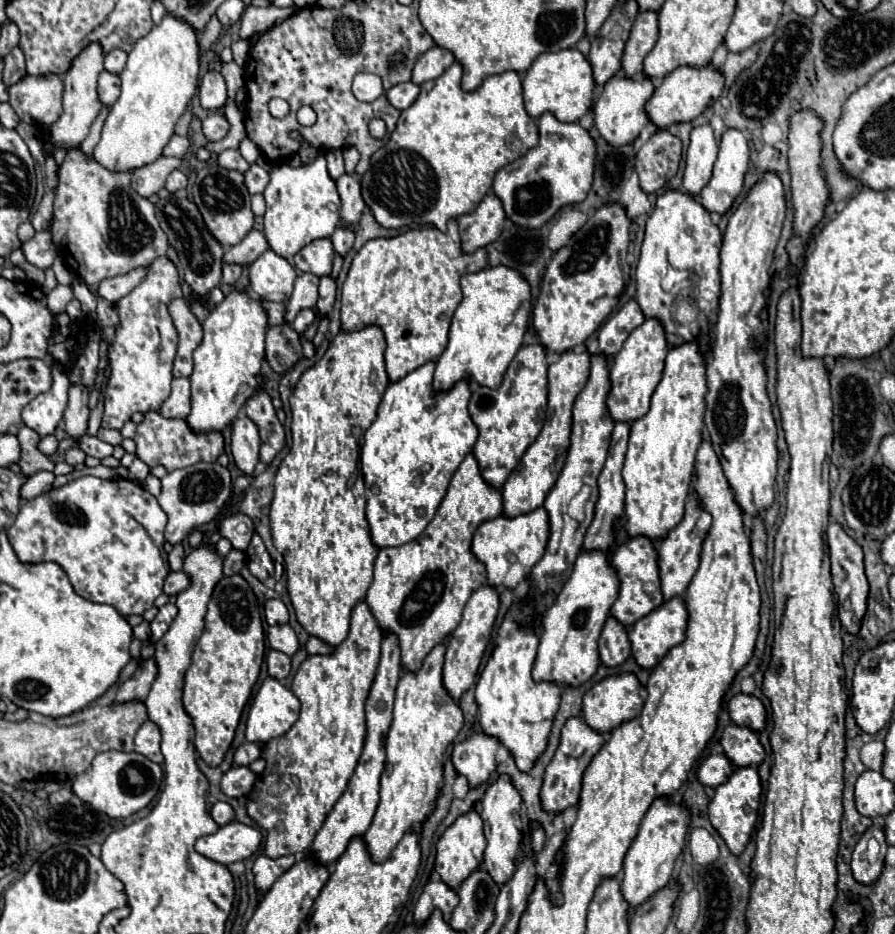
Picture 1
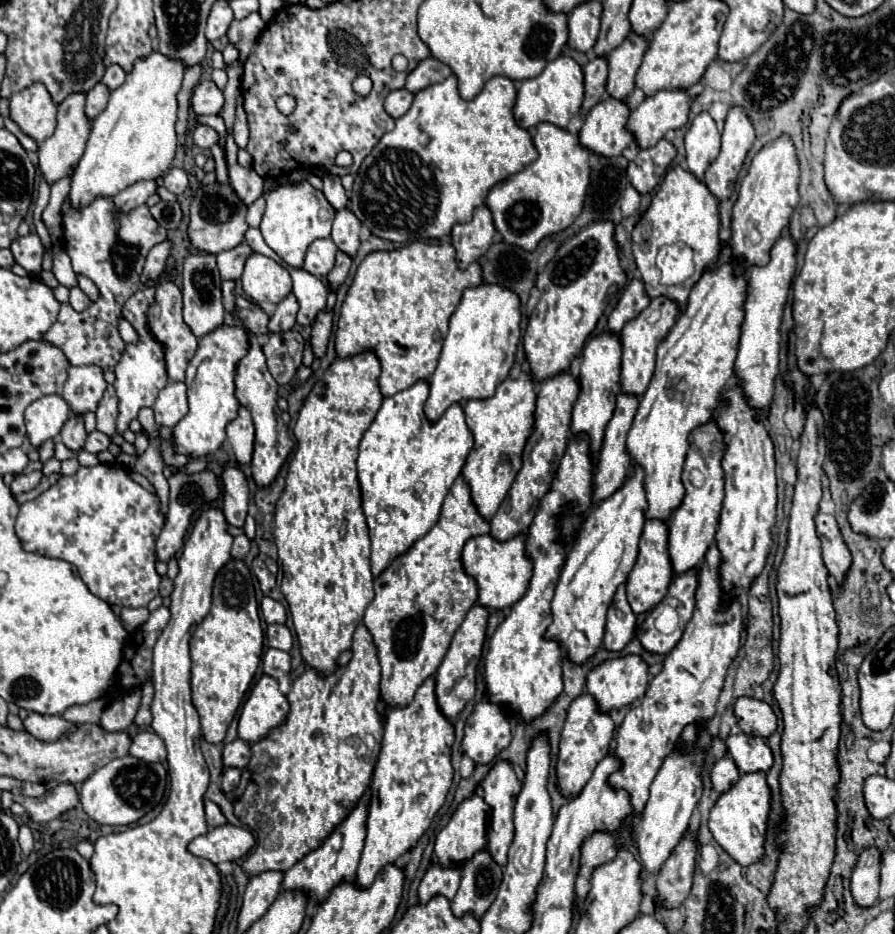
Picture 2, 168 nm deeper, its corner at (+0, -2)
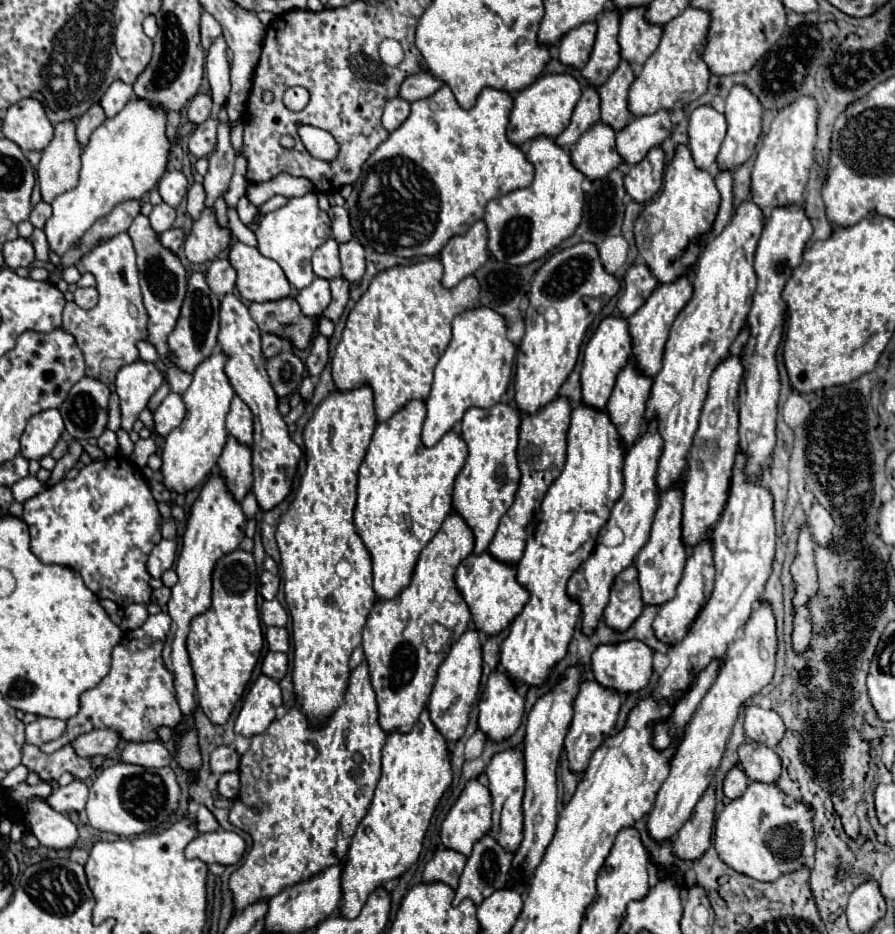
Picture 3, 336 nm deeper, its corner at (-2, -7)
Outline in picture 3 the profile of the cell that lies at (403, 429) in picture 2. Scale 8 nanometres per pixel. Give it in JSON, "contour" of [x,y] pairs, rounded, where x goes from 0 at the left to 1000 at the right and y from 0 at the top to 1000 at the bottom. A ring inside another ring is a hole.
{"contour":[[[459,428],[448,439],[444,439],[435,450],[423,452],[410,480],[408,493],[403,495],[400,503],[397,565],[415,593],[417,632],[421,634],[423,640],[441,640],[444,634],[448,634],[448,630],[457,625],[466,595],[477,585],[477,580],[488,572],[495,557],[504,548],[506,518],[524,484],[520,471],[508,460],[502,460],[486,478],[477,480],[470,473],[473,450],[475,450],[475,430]]]}

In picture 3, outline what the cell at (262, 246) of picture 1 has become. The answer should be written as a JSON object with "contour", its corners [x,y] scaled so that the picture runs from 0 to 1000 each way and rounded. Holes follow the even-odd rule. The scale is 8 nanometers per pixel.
{"contour":[[[242,276],[236,281],[231,289],[231,302],[242,317],[258,315],[263,310],[263,300],[265,300],[265,291],[254,276]]]}

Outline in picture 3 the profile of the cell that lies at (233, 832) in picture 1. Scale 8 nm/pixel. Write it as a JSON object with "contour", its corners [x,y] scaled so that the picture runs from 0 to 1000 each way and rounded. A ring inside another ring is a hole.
{"contour":[[[242,889],[234,893],[225,893],[207,908],[209,919],[222,919],[229,925],[265,925],[272,919],[274,899],[265,891]]]}

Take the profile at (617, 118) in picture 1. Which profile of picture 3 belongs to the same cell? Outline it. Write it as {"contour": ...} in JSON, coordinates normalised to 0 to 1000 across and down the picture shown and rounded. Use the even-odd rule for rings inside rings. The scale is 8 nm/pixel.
{"contour":[[[676,131],[660,135],[645,154],[640,154],[638,171],[640,178],[660,193],[680,186],[696,173],[687,158],[687,139]]]}

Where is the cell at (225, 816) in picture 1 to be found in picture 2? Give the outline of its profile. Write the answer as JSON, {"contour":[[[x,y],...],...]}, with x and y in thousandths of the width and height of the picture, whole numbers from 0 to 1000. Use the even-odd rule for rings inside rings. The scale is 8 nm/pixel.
{"contour":[[[234,855],[229,858],[229,877],[231,877],[234,888],[238,888],[238,885],[245,885],[245,883],[254,881],[251,873],[247,870],[247,866],[245,866],[238,858],[234,858]]]}

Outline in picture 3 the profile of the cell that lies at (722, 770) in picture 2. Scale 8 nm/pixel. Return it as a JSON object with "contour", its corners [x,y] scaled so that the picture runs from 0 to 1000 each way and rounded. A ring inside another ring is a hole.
{"contour":[[[819,820],[808,835],[808,850],[819,857],[832,848],[835,839],[837,839],[837,833],[832,831],[832,827],[828,827],[826,820]]]}

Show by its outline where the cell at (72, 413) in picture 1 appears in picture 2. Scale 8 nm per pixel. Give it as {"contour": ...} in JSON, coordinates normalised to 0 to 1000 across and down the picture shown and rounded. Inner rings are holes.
{"contour":[[[79,444],[68,459],[68,470],[79,483],[93,481],[93,474],[97,470],[97,464],[95,464],[95,457],[93,457],[93,446]]]}

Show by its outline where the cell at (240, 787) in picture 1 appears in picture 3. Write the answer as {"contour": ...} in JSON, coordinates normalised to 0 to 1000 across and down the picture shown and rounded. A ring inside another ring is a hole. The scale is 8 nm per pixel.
{"contour":[[[254,827],[245,835],[245,850],[251,854],[263,854],[267,848],[267,829],[265,827]]]}

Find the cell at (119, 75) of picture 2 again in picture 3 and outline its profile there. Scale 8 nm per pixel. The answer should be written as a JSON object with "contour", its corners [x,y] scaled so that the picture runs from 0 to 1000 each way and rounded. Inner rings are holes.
{"contour":[[[128,86],[128,88],[120,94],[117,103],[113,105],[113,113],[117,116],[120,126],[122,126],[122,124],[128,124],[146,105],[149,105],[149,92],[140,90],[140,88],[135,88],[135,86]]]}

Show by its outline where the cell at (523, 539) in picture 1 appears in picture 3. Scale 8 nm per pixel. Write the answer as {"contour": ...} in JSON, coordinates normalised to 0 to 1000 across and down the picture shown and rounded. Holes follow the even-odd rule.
{"contour":[[[546,591],[524,593],[508,612],[511,630],[515,632],[520,645],[524,647],[528,668],[533,675],[542,679],[555,679],[571,668],[571,664],[582,655],[582,651],[591,642],[591,634],[578,621],[578,606],[564,604],[551,597]]]}

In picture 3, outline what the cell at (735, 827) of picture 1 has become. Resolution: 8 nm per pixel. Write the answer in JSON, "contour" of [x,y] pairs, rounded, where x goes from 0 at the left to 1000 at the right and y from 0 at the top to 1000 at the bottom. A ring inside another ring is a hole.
{"contour":[[[839,837],[832,846],[830,852],[817,857],[808,869],[803,872],[799,880],[799,908],[803,919],[815,925],[819,931],[835,936],[844,942],[850,944],[864,944],[877,934],[886,934],[897,927],[902,919],[911,914],[911,904],[908,904],[908,867],[904,867],[899,861],[891,859],[879,863],[877,861],[877,850],[868,844],[868,839],[853,839],[853,837]]]}

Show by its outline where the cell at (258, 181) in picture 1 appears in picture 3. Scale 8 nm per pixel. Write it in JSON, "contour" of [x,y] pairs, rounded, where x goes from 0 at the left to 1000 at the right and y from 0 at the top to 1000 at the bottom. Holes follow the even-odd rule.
{"contour":[[[269,210],[267,216],[265,216],[265,227],[267,227],[269,238],[272,240],[278,240],[285,233],[285,229],[287,229],[287,221],[283,221],[276,210]]]}

